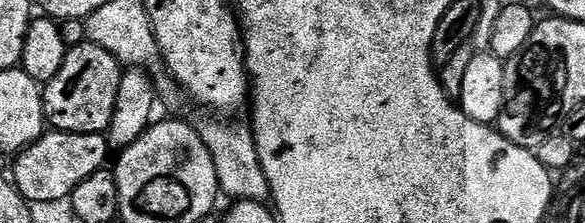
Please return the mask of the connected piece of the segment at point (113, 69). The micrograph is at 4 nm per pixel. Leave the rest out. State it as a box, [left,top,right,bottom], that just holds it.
[42,40,123,134]

